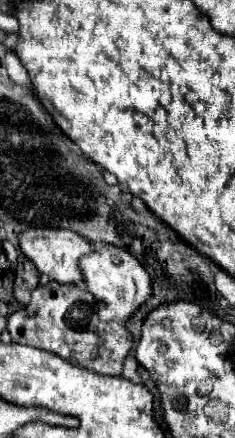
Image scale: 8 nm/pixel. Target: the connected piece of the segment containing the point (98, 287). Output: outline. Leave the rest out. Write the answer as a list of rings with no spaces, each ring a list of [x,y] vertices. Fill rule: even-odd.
[[[92,243],[92,253],[84,255],[78,261],[80,273],[84,287],[94,295],[96,305],[98,305],[98,317],[102,321],[124,321],[128,319],[134,311],[138,311],[146,299],[152,293],[150,287],[150,275],[146,273],[144,265],[130,255],[126,249],[116,247],[116,245],[102,245],[102,243]]]

